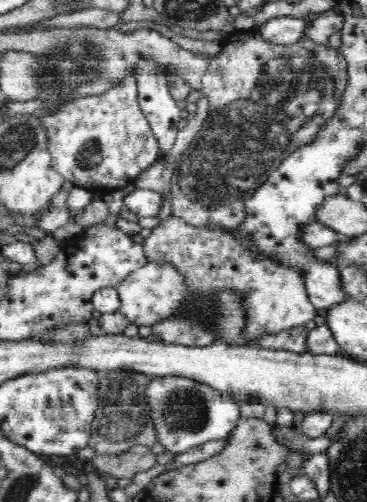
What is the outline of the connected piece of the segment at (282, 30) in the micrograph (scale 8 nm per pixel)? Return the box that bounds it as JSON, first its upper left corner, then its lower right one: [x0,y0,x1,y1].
[257,16,307,46]

